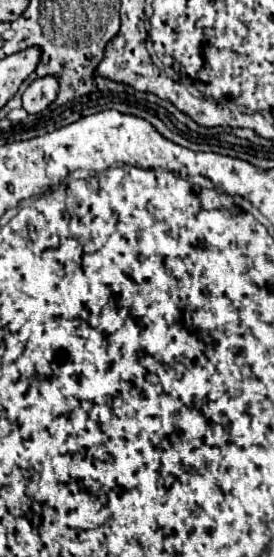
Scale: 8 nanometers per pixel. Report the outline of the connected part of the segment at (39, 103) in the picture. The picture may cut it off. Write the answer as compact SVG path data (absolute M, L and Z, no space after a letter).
M45 76L29 84L23 92L23 108L29 114L39 114L56 99L59 84L54 76Z

